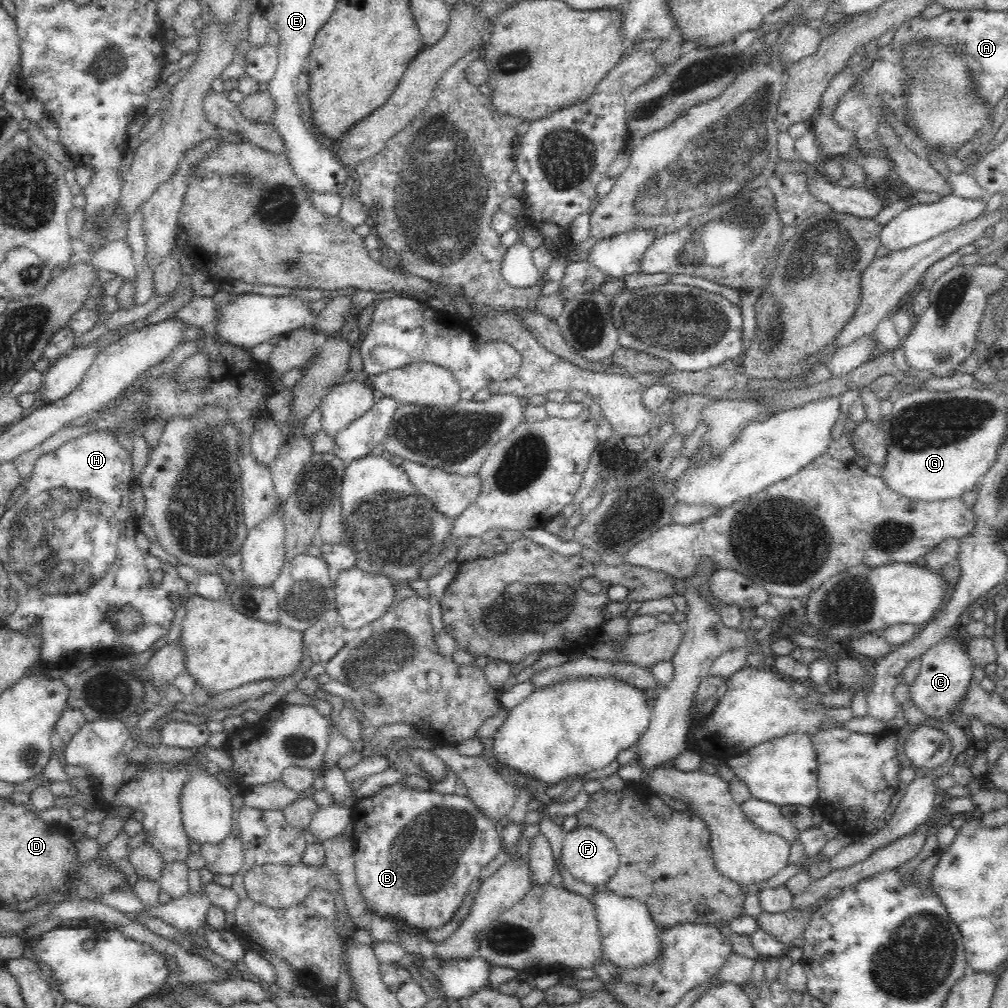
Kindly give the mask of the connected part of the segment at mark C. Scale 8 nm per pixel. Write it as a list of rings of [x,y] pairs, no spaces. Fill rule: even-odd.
[[[948,636],[944,640],[938,641],[938,644],[929,648],[921,656],[921,667],[918,676],[912,684],[909,684],[912,702],[924,714],[945,719],[948,712],[950,714],[956,712],[956,708],[960,704],[960,698],[966,694],[968,686],[972,683],[973,669],[974,663],[972,663],[970,655],[966,653],[964,646],[958,640]]]

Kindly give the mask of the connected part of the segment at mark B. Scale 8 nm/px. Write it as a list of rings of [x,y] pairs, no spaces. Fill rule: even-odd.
[[[400,781],[386,785],[370,796],[356,798],[350,811],[356,887],[362,901],[374,915],[402,921],[422,931],[449,922],[470,890],[470,884],[501,852],[497,822],[491,822],[482,814],[468,796],[414,790]]]

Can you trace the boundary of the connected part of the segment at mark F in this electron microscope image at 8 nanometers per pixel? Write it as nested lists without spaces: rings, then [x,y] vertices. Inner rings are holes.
[[[577,827],[564,836],[561,847],[561,863],[574,877],[586,884],[602,886],[617,872],[621,858],[608,836],[593,827]]]

